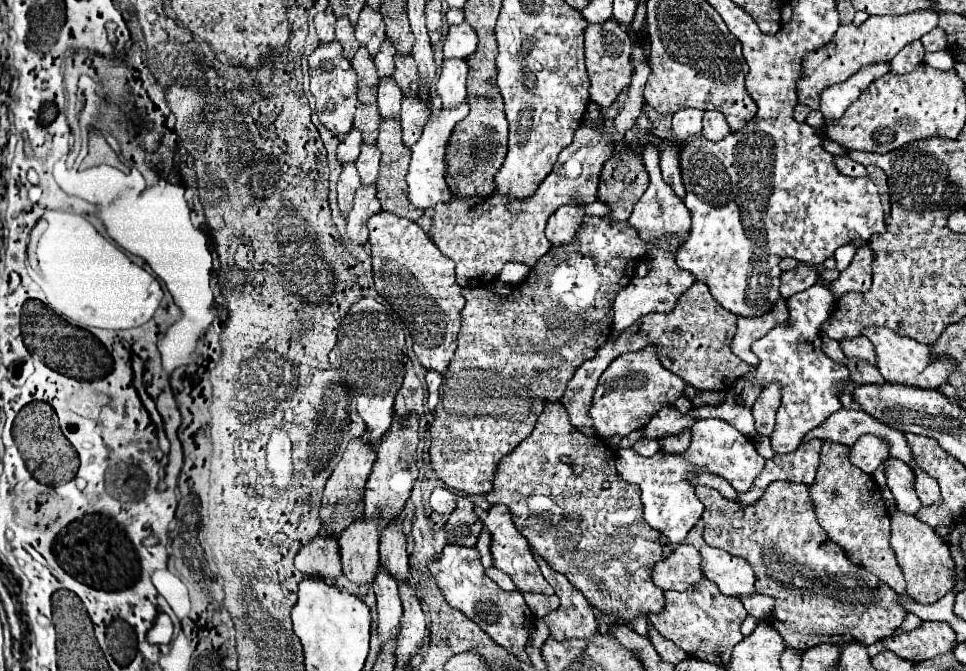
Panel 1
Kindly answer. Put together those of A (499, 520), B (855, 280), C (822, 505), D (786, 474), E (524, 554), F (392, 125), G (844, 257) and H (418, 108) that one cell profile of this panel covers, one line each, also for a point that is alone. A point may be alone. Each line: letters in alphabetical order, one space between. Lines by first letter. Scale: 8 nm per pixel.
A E
B
C
D
F
G
H

